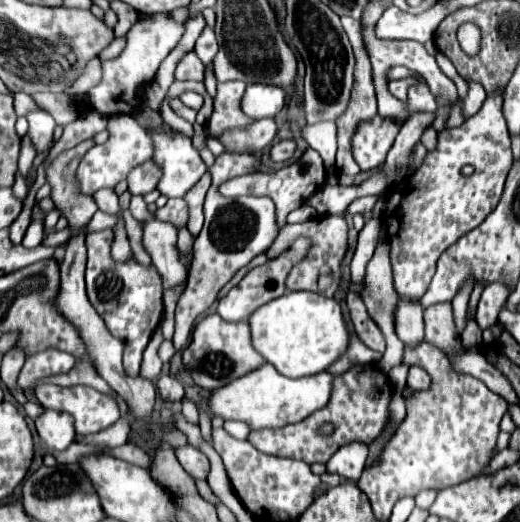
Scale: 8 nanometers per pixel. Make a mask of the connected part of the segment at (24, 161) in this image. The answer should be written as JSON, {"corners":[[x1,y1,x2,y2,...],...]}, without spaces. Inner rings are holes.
{"corners":[[25,135,23,137,23,149,21,149,21,155,19,155,19,173,23,175,25,183,29,183,29,173,31,173,31,167,33,167,33,159,35,159,35,149,33,149,29,137]]}

